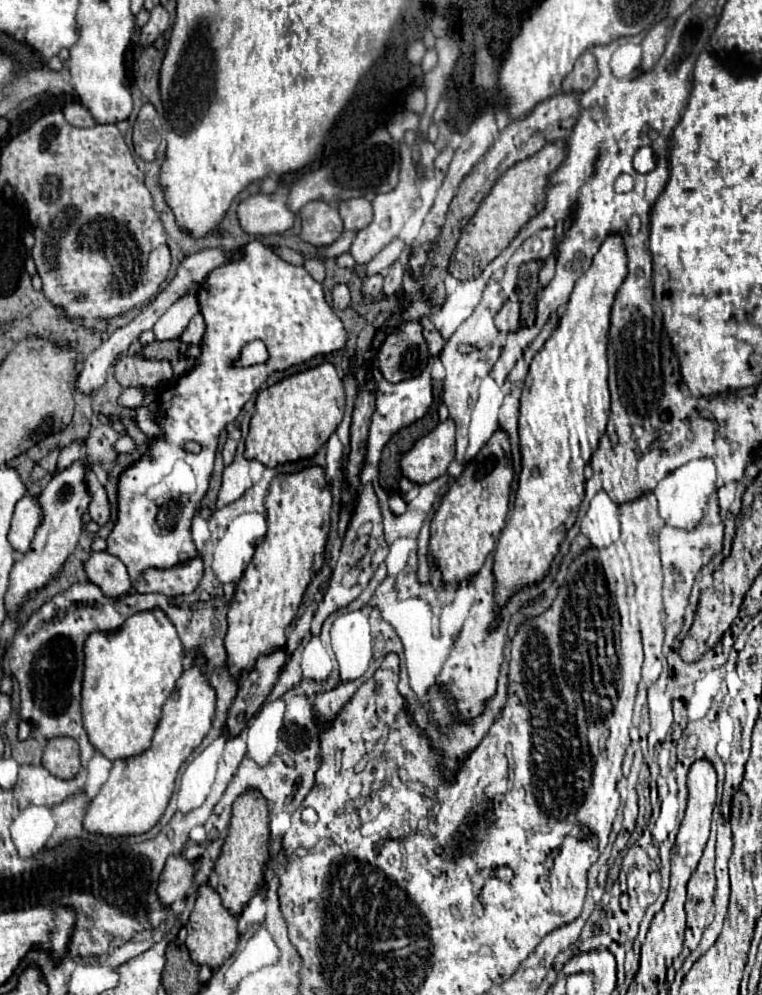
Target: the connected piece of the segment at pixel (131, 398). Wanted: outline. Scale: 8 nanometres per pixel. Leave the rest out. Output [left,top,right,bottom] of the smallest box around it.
[120,387,146,407]

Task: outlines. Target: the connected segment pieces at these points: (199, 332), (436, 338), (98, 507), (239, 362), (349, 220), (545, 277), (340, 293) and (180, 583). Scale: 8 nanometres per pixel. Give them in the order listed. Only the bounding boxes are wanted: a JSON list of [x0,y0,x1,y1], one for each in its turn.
[[180,313,206,345],[420,317,446,357],[90,471,112,525],[232,341,268,367],[338,197,374,231],[540,257,556,287],[332,285,350,309],[134,557,204,597]]

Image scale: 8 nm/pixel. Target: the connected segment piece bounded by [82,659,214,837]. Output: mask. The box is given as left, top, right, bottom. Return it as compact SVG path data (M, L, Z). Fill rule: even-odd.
M196 659L192 663L192 667L182 673L182 677L176 683L174 693L164 703L162 719L160 719L160 723L156 727L152 747L148 751L144 751L142 755L138 755L138 757L130 757L130 759L124 759L124 761L114 761L114 767L110 771L108 781L102 785L100 793L88 805L88 811L86 811L84 819L82 819L84 831L92 833L92 835L104 835L104 837L128 837L128 835L142 835L142 833L150 831L160 821L160 817L164 815L164 811L168 807L168 801L172 797L180 765L202 743L202 739L206 737L206 733L212 727L212 719L214 719L214 689L206 683L204 661Z

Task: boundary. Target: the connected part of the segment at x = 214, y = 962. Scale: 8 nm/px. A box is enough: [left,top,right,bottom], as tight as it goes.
[186,885,238,971]

